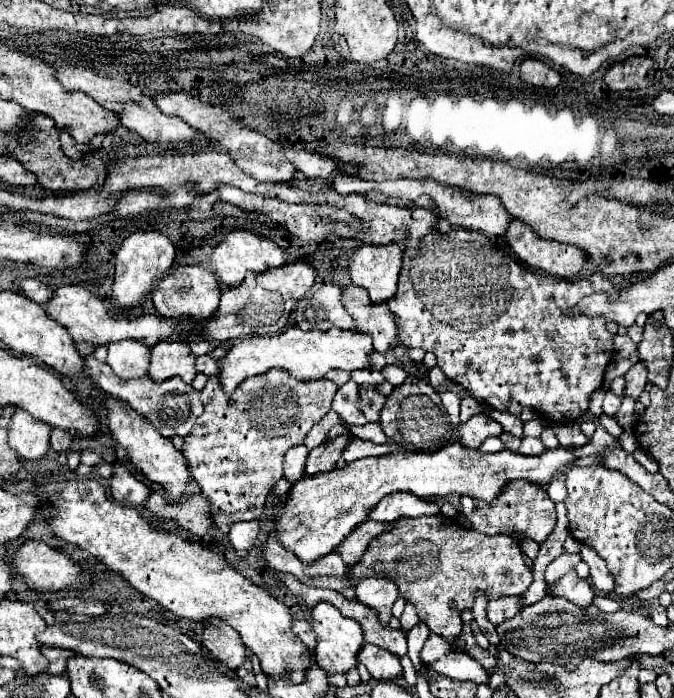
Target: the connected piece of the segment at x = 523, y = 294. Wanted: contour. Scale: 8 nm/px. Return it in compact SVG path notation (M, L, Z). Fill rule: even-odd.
M452 228L444 234L434 230L422 238L418 248L404 250L398 292L388 300L388 308L396 316L398 338L408 348L418 346L434 352L436 366L478 402L514 416L520 416L520 408L530 406L552 424L574 424L586 414L590 394L602 386L606 366L614 356L614 334L606 330L602 318L570 314L584 296L594 292L618 298L618 286L598 272L576 282L536 274L500 246L496 238Z

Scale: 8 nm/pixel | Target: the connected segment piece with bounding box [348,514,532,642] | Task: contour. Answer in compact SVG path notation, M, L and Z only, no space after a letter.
M444 514L436 516L420 516L420 518L400 518L398 522L386 522L386 534L370 540L362 562L356 562L350 570L350 584L356 584L358 578L368 574L386 574L400 588L400 596L406 602L412 602L418 610L420 620L436 634L452 642L460 630L462 620L460 612L464 608L472 608L474 592L482 590L490 600L508 594L524 594L532 584L532 570L522 560L520 546L510 540L510 536L484 536L476 530L462 528L454 518Z

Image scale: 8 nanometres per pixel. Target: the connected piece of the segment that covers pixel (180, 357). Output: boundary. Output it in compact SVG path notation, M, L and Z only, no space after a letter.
M158 342L150 352L148 376L156 382L162 382L170 376L180 376L190 384L196 378L196 356L186 342Z

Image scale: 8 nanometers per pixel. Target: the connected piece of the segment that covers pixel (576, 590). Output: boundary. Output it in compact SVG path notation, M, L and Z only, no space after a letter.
M570 570L552 586L552 596L564 596L582 608L590 608L594 604L594 588L574 570Z

